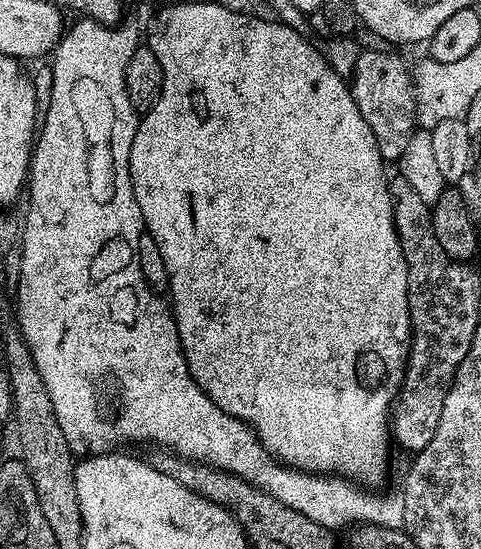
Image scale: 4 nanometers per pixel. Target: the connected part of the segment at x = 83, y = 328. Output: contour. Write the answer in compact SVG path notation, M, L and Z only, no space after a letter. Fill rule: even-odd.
M83 17L78 21L80 22L76 23L71 30L69 27L63 33L62 39L58 41L58 45L52 51L54 75L50 78L50 103L47 106L45 103L44 117L41 119L40 129L32 143L30 156L28 175L30 203L26 206L26 218L24 217L23 263L20 264L20 280L16 293L16 299L18 299L16 317L22 328L22 336L26 339L28 348L36 360L36 368L40 370L44 388L48 390L48 396L52 400L54 415L60 428L66 433L66 443L70 445L71 451L78 453L79 450L79 455L86 456L91 452L110 452L115 448L125 447L122 446L125 442L154 442L150 444L179 454L181 458L188 458L191 462L203 462L217 470L240 476L248 484L260 488L260 492L268 492L268 496L272 496L276 500L280 500L280 504L292 508L292 512L300 512L304 516L308 516L308 520L312 520L317 526L326 527L331 532L337 531L337 526L346 526L345 528L387 526L393 530L403 529L402 504L397 497L385 498L382 494L374 494L378 492L359 488L345 478L308 474L304 470L293 470L292 467L278 462L262 447L260 440L249 426L236 420L236 416L228 416L228 412L216 408L213 400L200 389L194 377L190 375L173 313L168 309L167 303L165 301L162 303L158 299L161 297L147 286L144 276L140 272L140 260L138 259L138 241L144 233L144 227L140 204L136 204L136 196L132 192L130 153L132 152L132 140L138 131L140 114L134 109L132 100L126 91L126 69L131 56L140 45L140 30L138 34L136 27L126 26L127 24L119 24L115 27L105 26L102 23L94 22L90 17Z

